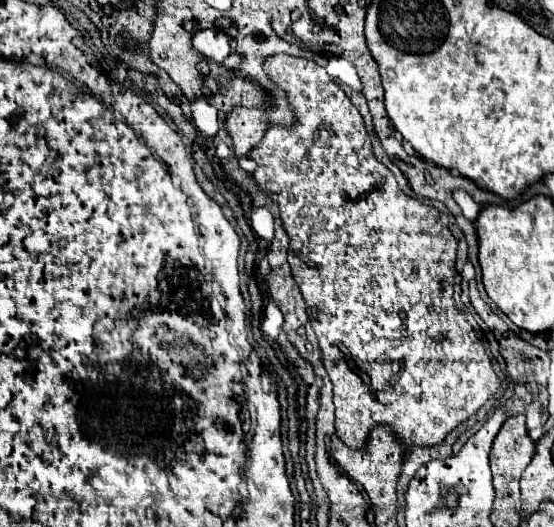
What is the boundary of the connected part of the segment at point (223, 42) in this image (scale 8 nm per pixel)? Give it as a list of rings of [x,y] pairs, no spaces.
[[[215,28],[213,30],[199,30],[191,38],[191,46],[195,52],[199,52],[201,56],[205,56],[217,64],[221,64],[231,52],[227,34],[221,30],[215,30]]]

